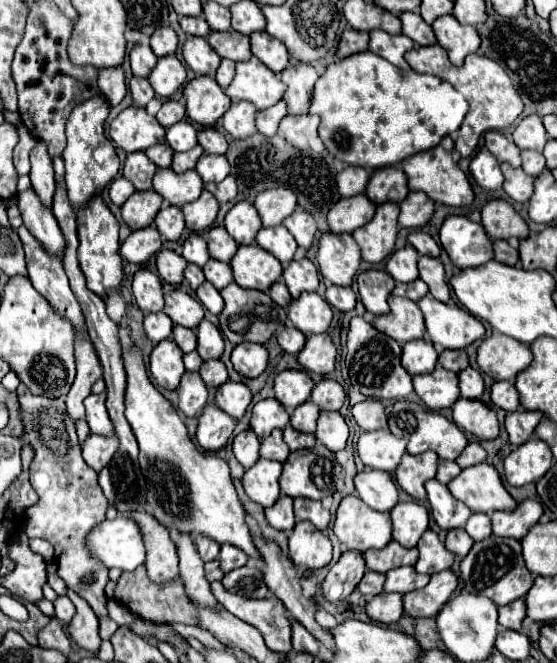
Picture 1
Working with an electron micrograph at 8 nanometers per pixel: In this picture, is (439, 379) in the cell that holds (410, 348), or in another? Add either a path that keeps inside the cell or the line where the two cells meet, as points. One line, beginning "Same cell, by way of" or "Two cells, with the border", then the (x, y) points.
Two cells, with the border (412, 377), (418, 376), (419, 374), (430, 374), (431, 372), (433, 372), (433, 370), (435, 370), (436, 365), (438, 365)

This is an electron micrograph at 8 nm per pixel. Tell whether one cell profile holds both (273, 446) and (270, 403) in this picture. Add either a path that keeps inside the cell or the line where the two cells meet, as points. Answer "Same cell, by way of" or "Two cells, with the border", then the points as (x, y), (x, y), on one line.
Two cells, with the border (260, 441), (263, 441), (265, 438), (268, 438), (273, 430), (281, 429), (282, 431)

